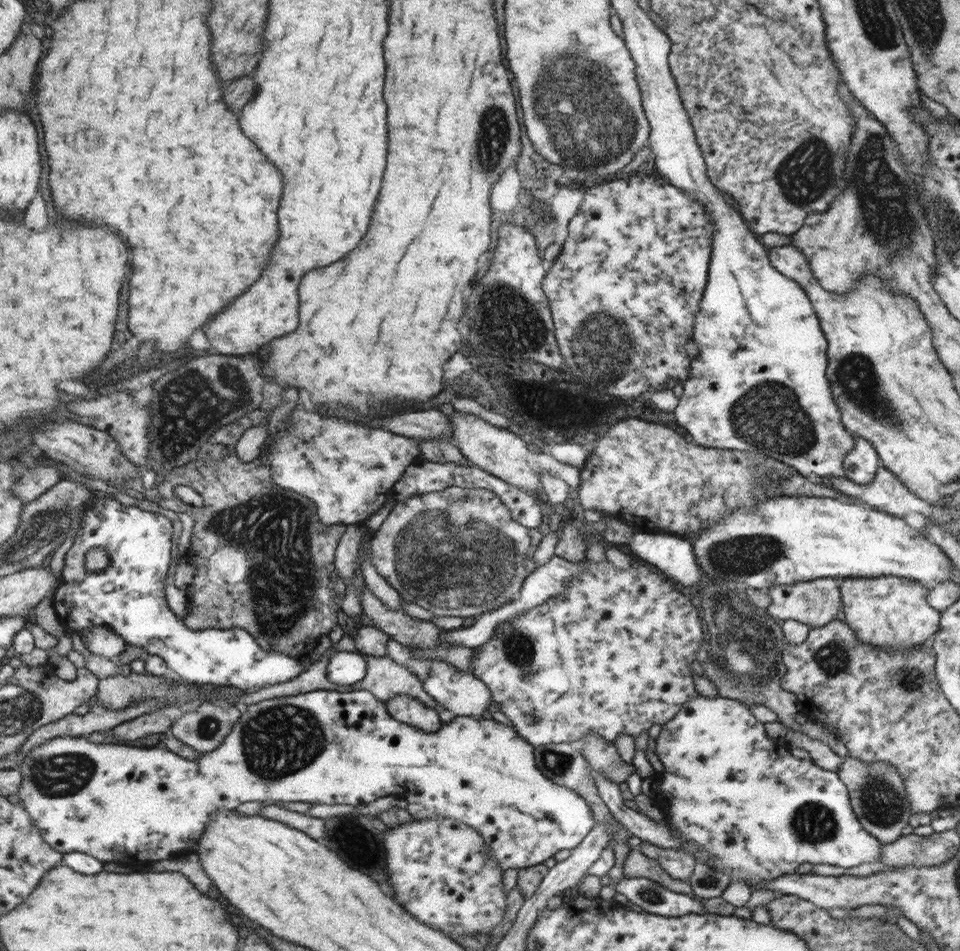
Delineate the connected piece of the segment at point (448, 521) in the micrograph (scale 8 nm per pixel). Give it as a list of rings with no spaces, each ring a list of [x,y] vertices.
[[[449,486],[438,493],[424,493],[418,496],[408,497],[406,501],[400,501],[389,514],[388,518],[382,523],[378,531],[372,534],[371,559],[374,562],[377,573],[387,579],[387,582],[399,591],[400,596],[407,602],[415,602],[426,610],[432,611],[438,616],[461,616],[464,619],[477,618],[477,615],[488,614],[501,606],[516,602],[523,592],[524,581],[532,570],[528,570],[528,554],[532,554],[532,530],[525,527],[522,523],[515,521],[511,510],[502,502],[492,491],[486,489],[475,489],[461,486]]]

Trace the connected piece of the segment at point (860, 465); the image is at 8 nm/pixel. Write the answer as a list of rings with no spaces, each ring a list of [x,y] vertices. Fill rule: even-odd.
[[[858,435],[854,436],[854,439],[856,446],[844,457],[843,468],[846,469],[846,476],[850,480],[868,484],[872,482],[882,462],[870,442]]]

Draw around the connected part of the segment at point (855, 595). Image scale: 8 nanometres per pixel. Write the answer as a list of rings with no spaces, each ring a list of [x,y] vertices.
[[[897,576],[845,578],[843,607],[846,623],[864,643],[879,646],[886,652],[908,650],[930,642],[940,628],[940,612],[928,602],[927,588],[921,582]]]

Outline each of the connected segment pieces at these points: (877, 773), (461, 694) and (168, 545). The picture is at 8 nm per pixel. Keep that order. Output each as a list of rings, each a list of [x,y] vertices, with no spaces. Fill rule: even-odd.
[[[851,756],[845,757],[845,761],[839,766],[838,774],[850,792],[852,807],[855,808],[855,814],[862,826],[882,843],[896,841],[914,814],[912,804],[908,801],[903,776],[898,776],[898,772],[886,762],[868,764]]]
[[[443,660],[431,661],[431,671],[423,681],[423,689],[439,704],[439,710],[448,710],[454,716],[482,719],[486,706],[490,704],[491,689],[487,683],[476,678],[472,672],[463,672]]]
[[[112,495],[94,499],[94,502],[91,502],[91,505],[85,510],[81,531],[75,539],[73,547],[67,553],[66,564],[62,573],[62,582],[59,585],[59,590],[54,595],[54,608],[60,622],[63,625],[68,624],[68,626],[78,630],[79,632],[87,630],[87,628],[93,628],[93,626],[97,625],[105,625],[106,627],[112,628],[118,634],[121,634],[127,640],[128,644],[145,648],[148,655],[157,654],[158,656],[163,656],[168,661],[172,673],[190,683],[212,684],[220,687],[235,687],[248,691],[249,689],[290,682],[291,680],[298,678],[298,676],[300,676],[304,671],[308,670],[310,666],[305,666],[305,664],[301,662],[301,658],[292,658],[289,654],[284,654],[283,652],[268,652],[267,650],[264,650],[263,646],[258,644],[256,637],[253,634],[250,634],[250,632],[246,629],[236,627],[232,629],[202,628],[200,630],[194,630],[187,625],[185,619],[182,621],[180,617],[176,616],[176,614],[172,612],[172,608],[170,608],[170,604],[168,604],[168,598],[166,598],[166,579],[168,578],[168,574],[170,574],[170,568],[172,568],[172,556],[174,556],[174,554],[172,554],[172,552],[174,552],[174,550],[172,550],[172,548],[174,548],[174,534],[176,534],[176,530],[174,530],[174,521],[172,522],[168,516],[148,510],[142,510],[142,508],[137,507],[134,503],[130,506],[126,506],[126,504],[122,504],[120,500],[115,499]],[[93,548],[105,548],[112,557],[112,566],[109,566],[103,571],[90,570],[87,565],[87,558],[89,557],[89,552],[91,552]]]

